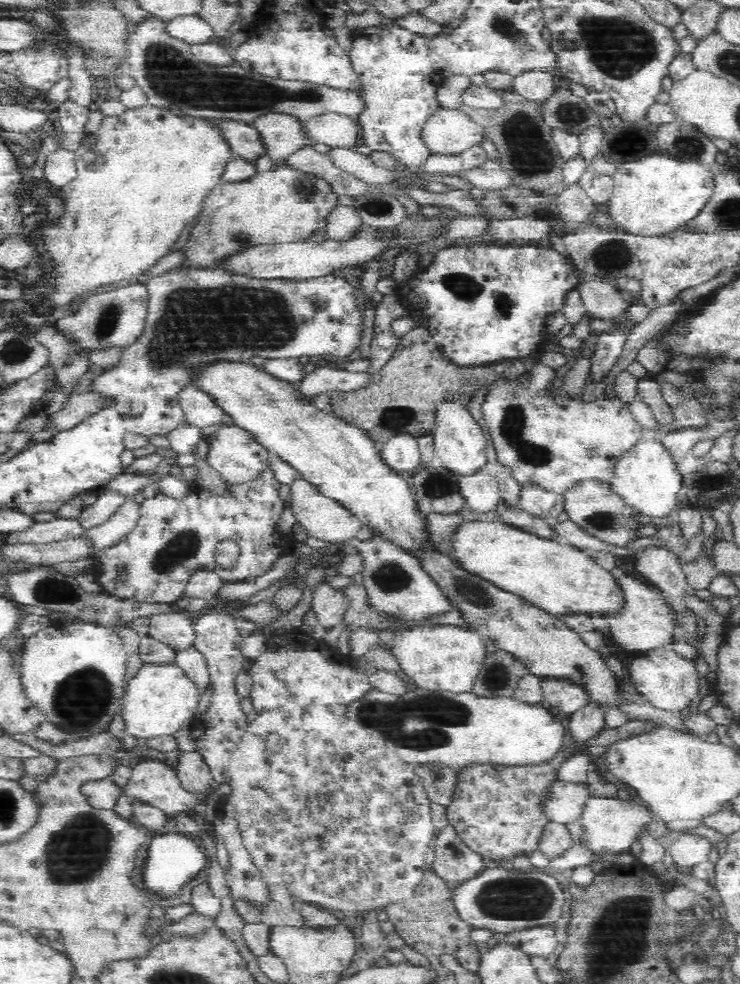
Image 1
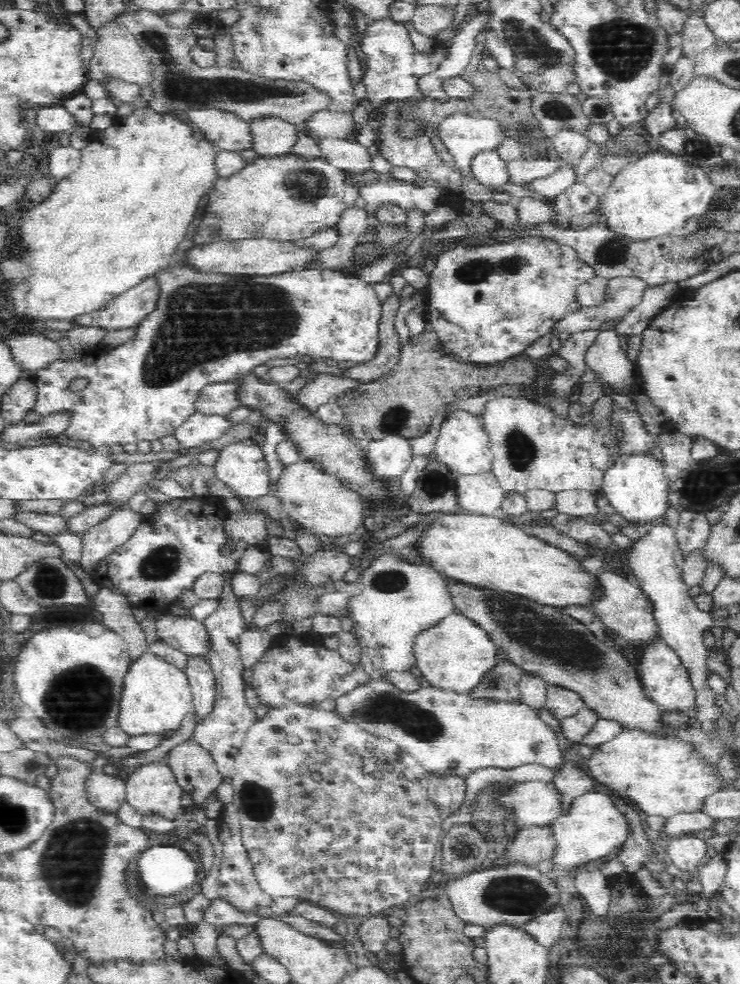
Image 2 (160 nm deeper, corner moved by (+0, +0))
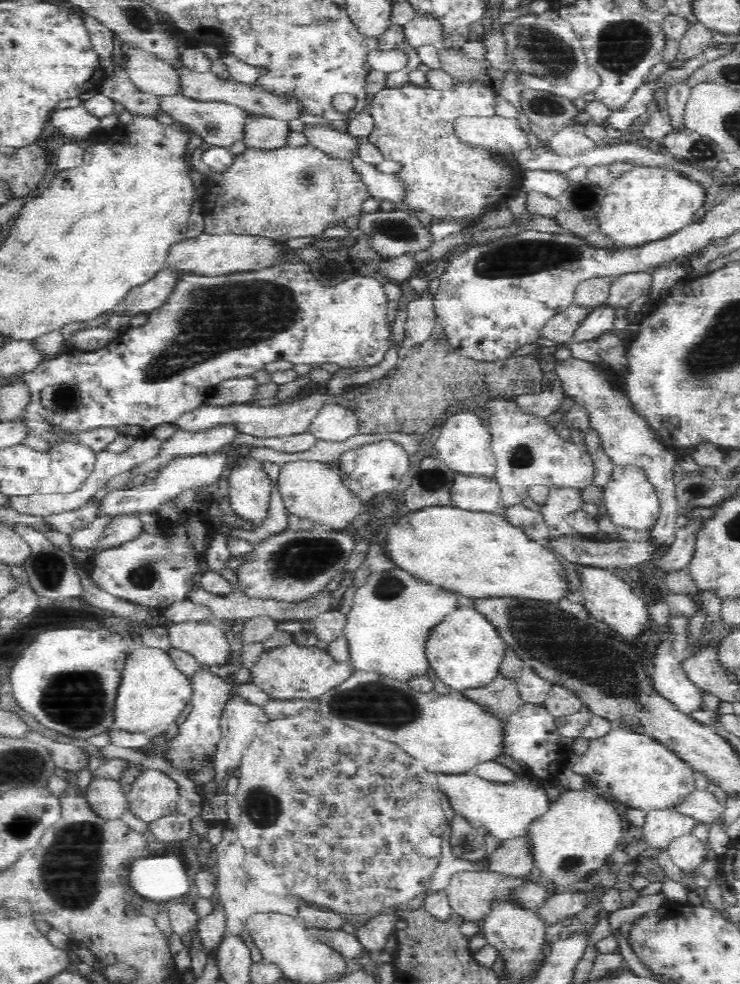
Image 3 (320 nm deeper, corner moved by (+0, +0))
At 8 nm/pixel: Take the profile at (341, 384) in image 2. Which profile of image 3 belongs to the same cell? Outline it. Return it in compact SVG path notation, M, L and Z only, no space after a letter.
M324 384L324 388L314 388L310 395L305 398L294 398L277 406L246 405L240 402L230 403L227 407L214 407L204 404L200 408L182 415L176 426L179 431L189 434L204 434L204 432L218 430L218 428L232 428L237 434L248 434L256 438L304 434L320 409L325 404L334 402L334 400L335 395L331 394L329 388Z

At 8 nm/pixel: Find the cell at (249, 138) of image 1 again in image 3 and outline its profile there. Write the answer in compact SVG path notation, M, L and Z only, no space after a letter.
M164 96L160 97L160 106L164 112L167 112L176 122L182 126L199 134L203 142L210 144L211 147L230 147L236 142L245 138L245 122L248 116L242 109L234 105L214 102L197 102L188 100L184 96Z

